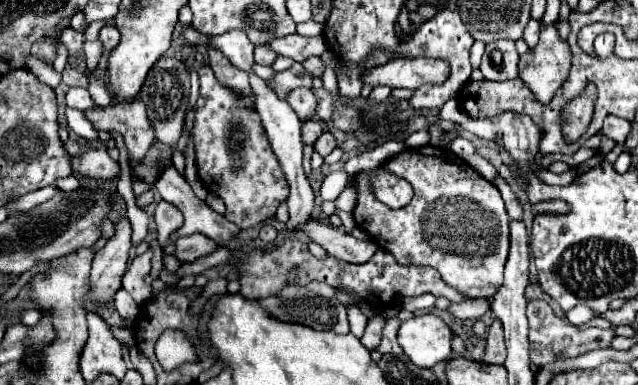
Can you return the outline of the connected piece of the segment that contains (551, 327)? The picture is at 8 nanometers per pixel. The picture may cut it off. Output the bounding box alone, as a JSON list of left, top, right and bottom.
[528,300,618,368]

